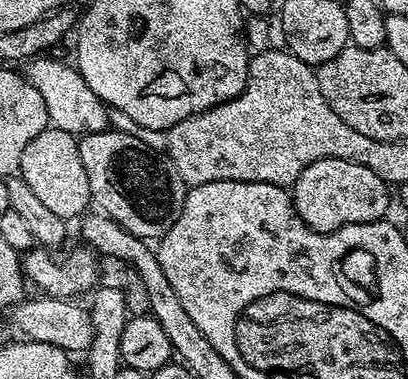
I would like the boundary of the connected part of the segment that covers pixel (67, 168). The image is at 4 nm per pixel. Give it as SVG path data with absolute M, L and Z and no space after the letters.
M49 126L44 132L37 134L37 138L33 138L29 146L25 146L25 154L21 154L18 175L29 182L29 190L33 190L33 195L62 220L74 221L74 216L82 217L88 211L91 204L89 178L81 163L79 141L71 132Z

